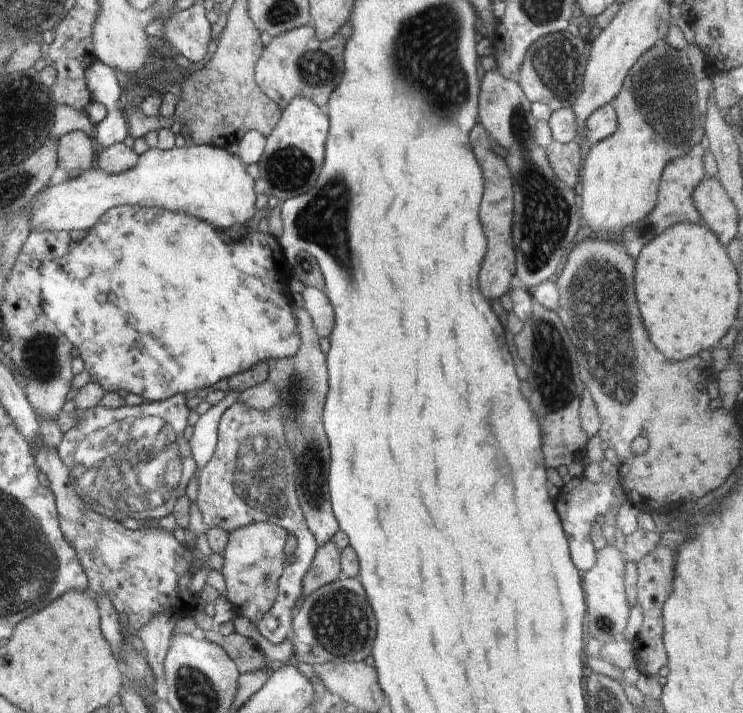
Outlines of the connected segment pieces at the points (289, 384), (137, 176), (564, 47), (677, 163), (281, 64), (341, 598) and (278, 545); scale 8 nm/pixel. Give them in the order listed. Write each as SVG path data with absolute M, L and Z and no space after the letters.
M293 305L292 314L296 318L298 326L298 338L300 346L298 352L288 360L276 360L269 362L268 380L274 384L274 388L280 392L280 402L270 408L282 414L284 420L285 436L291 453L294 456L294 480L296 494L300 508L302 509L306 526L317 540L318 546L324 546L334 538L338 532L338 524L328 498L328 462L330 462L330 450L328 440L322 428L322 406L328 390L326 382L326 358L320 349L320 337L314 330L310 315L304 307Z
M189 143L186 147L173 147L167 150L150 147L138 157L138 162L132 170L126 170L122 174L106 174L98 168L90 168L82 171L82 174L74 180L65 178L61 182L56 181L42 194L30 202L30 218L28 226L32 230L54 230L69 232L71 230L90 230L105 213L114 207L144 206L173 210L195 216L208 222L217 231L228 230L234 224L247 226L247 223L256 214L256 184L254 178L247 171L247 165L236 155L230 154L226 149L211 144L194 145Z
M567 30L538 38L526 50L523 63L516 76L520 88L531 103L544 102L550 110L571 108L582 92L582 81L590 48L582 35L572 35Z
M704 142L694 145L686 156L676 158L672 162L666 164L660 177L660 184L658 185L658 198L654 210L650 212L646 218L636 222L632 227L626 226L626 229L620 230L621 240L626 244L626 252L636 258L640 254L640 250L644 248L656 236L662 234L664 230L670 228L676 223L690 222L692 224L702 222L702 215L696 210L692 200L692 192L706 177L704 172L704 154L706 152L706 145Z
M312 24L293 28L280 36L273 36L256 62L256 84L282 110L298 96L304 96L316 106L326 109L330 94L342 82L346 44L347 40L339 32L328 40L318 40Z
M340 578L302 596L293 613L290 633L295 650L292 662L318 665L364 660L372 650L376 620L362 584L354 578Z
M268 521L254 522L250 526L243 526L228 533L228 544L223 552L224 563L220 571L226 582L226 594L235 616L246 616L250 622L256 623L272 608L278 594L279 578L287 564L284 550L286 538L288 533L284 528Z

